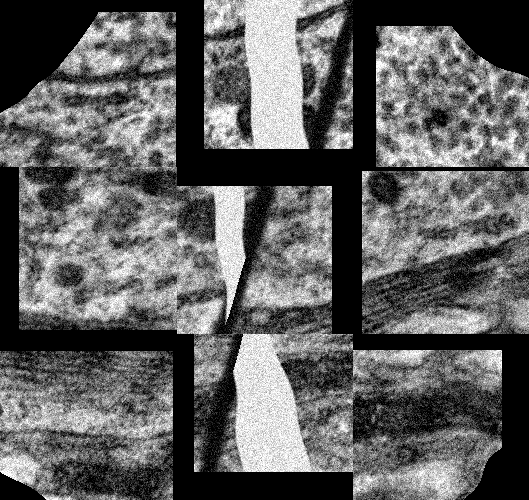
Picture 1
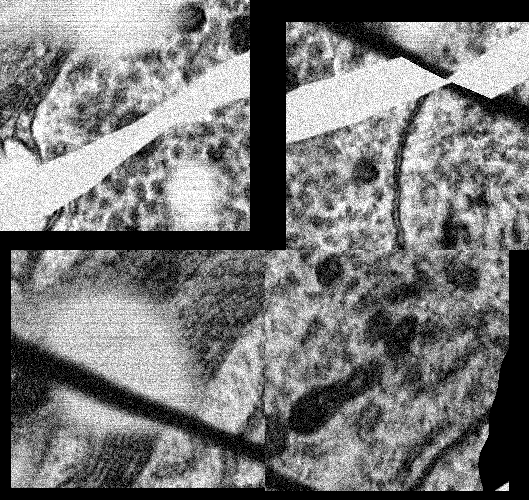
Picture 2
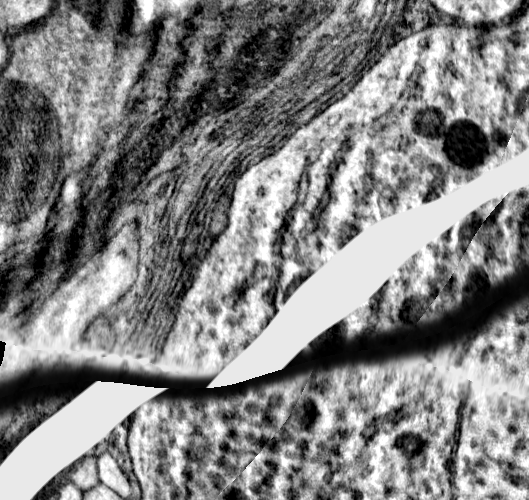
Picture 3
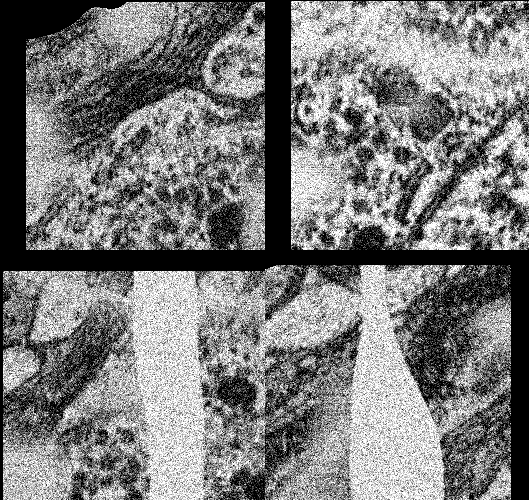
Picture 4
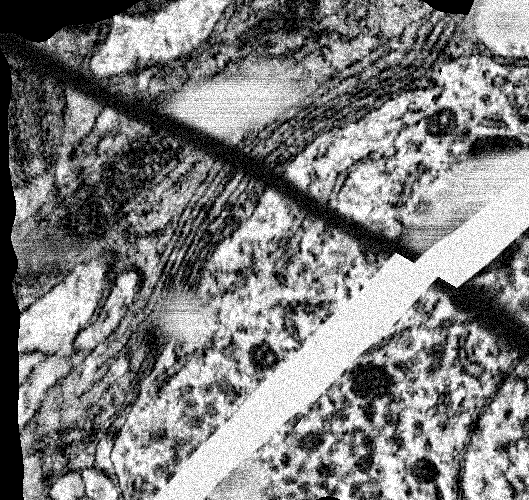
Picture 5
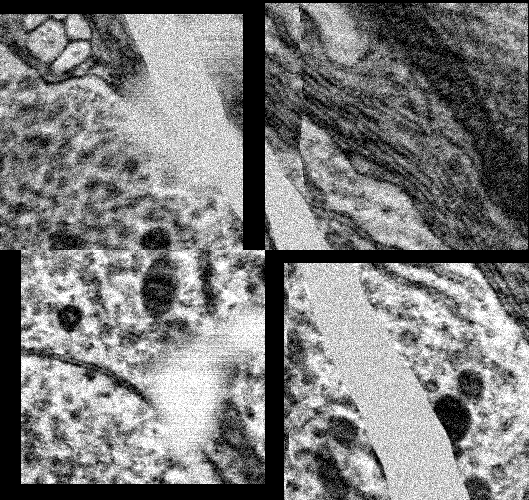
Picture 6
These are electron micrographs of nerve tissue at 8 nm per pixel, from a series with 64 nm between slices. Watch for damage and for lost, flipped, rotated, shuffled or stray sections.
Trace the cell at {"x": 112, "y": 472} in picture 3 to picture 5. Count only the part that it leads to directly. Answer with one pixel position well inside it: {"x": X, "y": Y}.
{"x": 98, "y": 485}

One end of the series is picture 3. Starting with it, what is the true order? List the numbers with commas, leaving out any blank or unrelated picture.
3, 6, 5, 2, 1, 4

